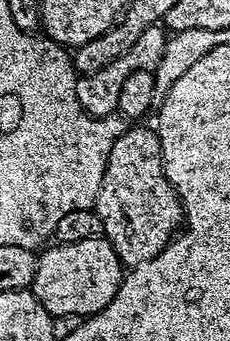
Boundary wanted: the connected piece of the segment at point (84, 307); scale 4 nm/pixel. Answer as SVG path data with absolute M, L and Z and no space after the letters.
M103 236L85 238L85 242L69 242L66 245L55 242L38 253L35 277L29 290L52 318L86 318L105 310L105 306L113 302L124 275L125 268L119 263L117 250L113 250L113 246Z

